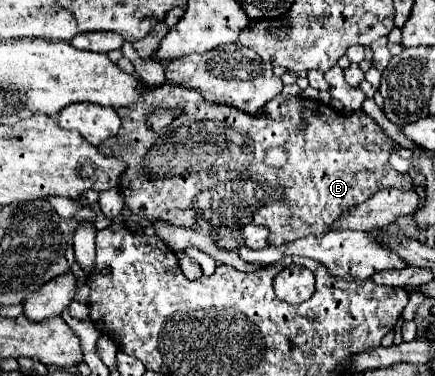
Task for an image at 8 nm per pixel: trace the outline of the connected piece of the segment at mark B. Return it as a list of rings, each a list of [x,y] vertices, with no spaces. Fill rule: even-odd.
[[[170,83],[160,87],[144,87],[142,97],[134,105],[118,109],[122,127],[114,137],[114,145],[134,145],[134,153],[144,155],[144,163],[130,163],[128,173],[124,173],[120,181],[126,209],[130,209],[134,215],[168,221],[172,225],[202,231],[208,235],[224,229],[238,231],[248,223],[266,225],[270,229],[270,245],[284,245],[310,233],[320,235],[328,231],[328,227],[344,211],[364,203],[380,189],[396,187],[408,191],[412,187],[410,175],[398,173],[390,167],[388,159],[394,153],[394,143],[368,115],[342,115],[326,103],[292,95],[276,95],[266,105],[266,111],[268,115],[248,117],[248,113],[234,107],[210,103],[192,89],[176,87]],[[172,107],[184,109],[186,113],[160,133],[148,131],[148,111]],[[302,121],[306,121],[304,129],[300,129]],[[270,147],[282,147],[288,151],[290,159],[282,169],[272,169],[262,163],[264,153]]]

